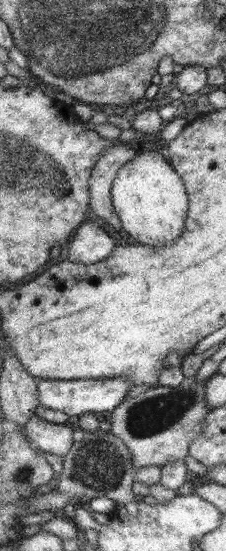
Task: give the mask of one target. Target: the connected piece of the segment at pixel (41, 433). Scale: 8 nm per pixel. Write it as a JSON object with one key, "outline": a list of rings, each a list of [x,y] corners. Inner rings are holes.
{"outline":[[[36,415],[22,427],[22,433],[36,445],[36,449],[57,457],[62,458],[72,449],[69,427],[63,424],[53,425]]]}

